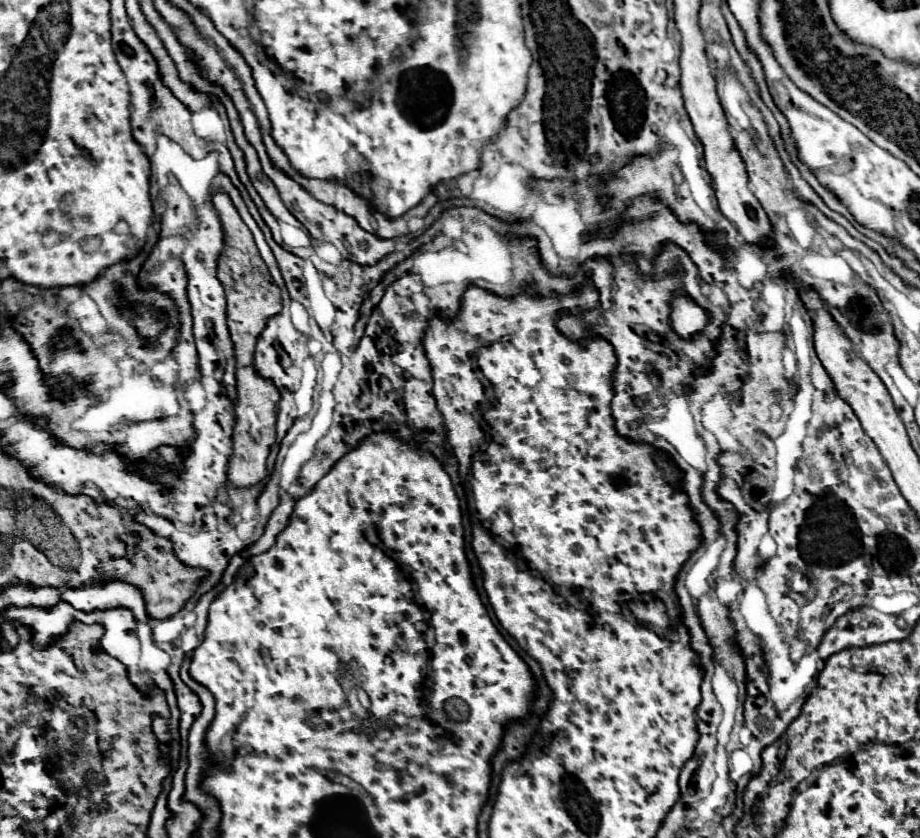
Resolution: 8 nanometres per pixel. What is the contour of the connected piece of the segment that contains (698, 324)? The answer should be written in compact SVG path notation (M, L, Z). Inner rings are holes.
M680 295L672 299L672 329L684 337L690 339L696 331L704 329L704 325L708 323L708 313L704 309L700 309L692 299Z

